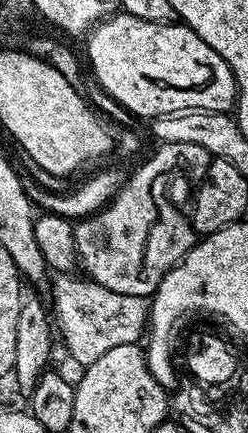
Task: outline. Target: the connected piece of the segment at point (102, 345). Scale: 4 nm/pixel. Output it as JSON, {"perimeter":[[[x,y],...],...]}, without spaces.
{"perimeter":[[[56,272],[52,276],[51,309],[70,355],[79,366],[86,367],[118,345],[137,343],[144,336],[151,303],[146,296],[115,293],[87,277],[75,276],[68,272]]]}

